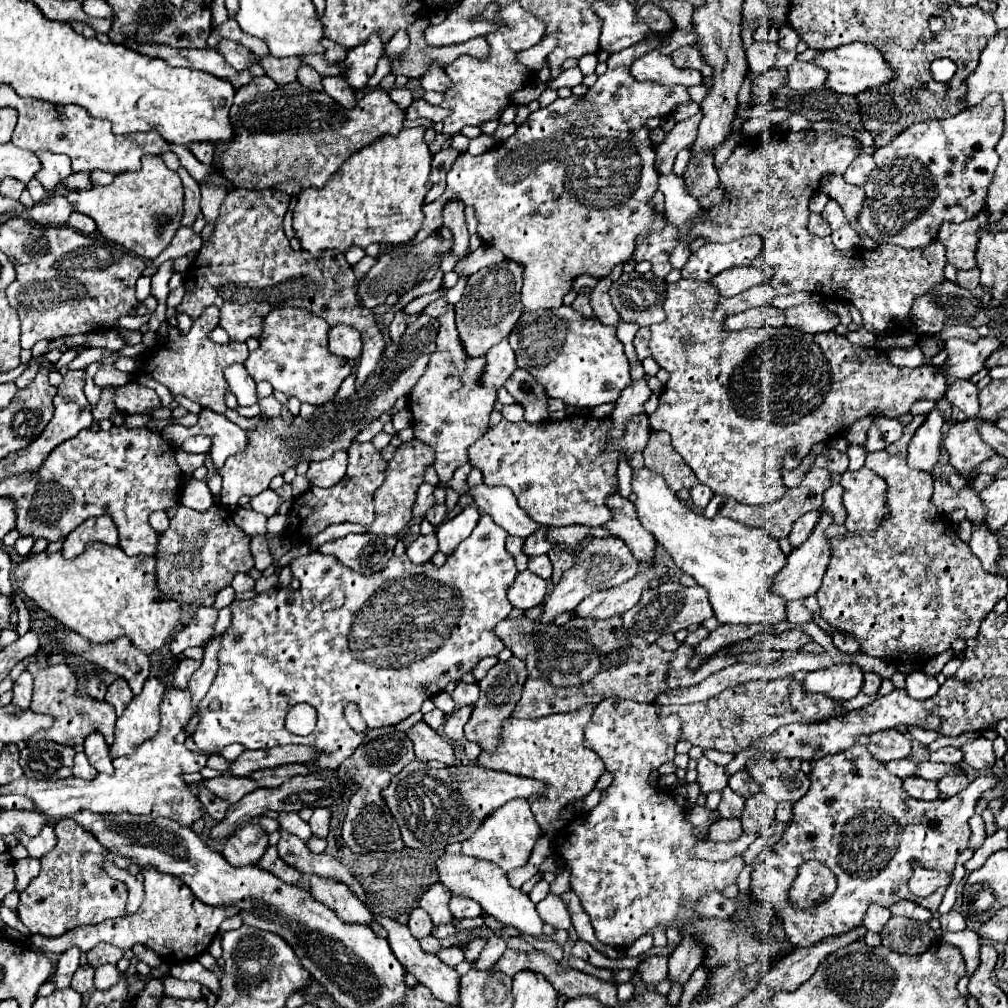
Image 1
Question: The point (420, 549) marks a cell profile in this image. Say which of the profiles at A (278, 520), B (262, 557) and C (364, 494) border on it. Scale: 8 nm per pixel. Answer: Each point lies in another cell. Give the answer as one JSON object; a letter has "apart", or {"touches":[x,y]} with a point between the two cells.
{"A":"apart","B":"apart","C":"apart"}

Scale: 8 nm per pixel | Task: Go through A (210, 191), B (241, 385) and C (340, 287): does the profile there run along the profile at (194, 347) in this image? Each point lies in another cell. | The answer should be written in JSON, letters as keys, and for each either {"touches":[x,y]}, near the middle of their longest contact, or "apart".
{"A":"apart","B":{"touches":[225,368]},"C":{"touches":[209,306]}}

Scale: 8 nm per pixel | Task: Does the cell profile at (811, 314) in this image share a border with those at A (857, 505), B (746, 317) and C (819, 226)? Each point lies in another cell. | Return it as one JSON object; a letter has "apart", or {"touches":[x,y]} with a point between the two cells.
{"A":"apart","B":{"touches":[783,317]},"C":"apart"}

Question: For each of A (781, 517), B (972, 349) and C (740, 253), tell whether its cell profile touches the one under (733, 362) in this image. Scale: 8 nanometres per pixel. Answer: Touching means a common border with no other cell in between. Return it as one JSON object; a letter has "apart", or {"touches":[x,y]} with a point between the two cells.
{"A":{"touches":[751,504]},"B":{"touches":[943,379]},"C":{"touches":[695,279]}}

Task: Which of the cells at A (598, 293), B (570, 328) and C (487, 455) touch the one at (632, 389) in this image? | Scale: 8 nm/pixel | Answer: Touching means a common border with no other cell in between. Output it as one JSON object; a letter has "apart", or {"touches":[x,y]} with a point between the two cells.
{"A":"apart","B":{"touches":[623,388]},"C":{"touches":[623,428]}}

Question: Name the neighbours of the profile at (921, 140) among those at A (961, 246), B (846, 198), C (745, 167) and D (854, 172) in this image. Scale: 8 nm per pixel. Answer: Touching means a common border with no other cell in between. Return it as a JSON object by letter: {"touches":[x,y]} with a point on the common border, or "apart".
{"A":{"touches":[957,222]},"B":{"touches":[858,221]},"C":{"touches":[906,247]},"D":{"touches":[871,172]}}

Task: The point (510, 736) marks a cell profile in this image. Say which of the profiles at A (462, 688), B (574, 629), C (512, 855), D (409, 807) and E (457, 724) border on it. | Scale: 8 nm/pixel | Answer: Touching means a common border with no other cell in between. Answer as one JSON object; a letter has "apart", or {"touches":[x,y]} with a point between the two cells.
{"A":"apart","B":{"touches":[552,714]},"C":{"touches":[533,815]},"D":{"touches":[516,774]},"E":"apart"}

